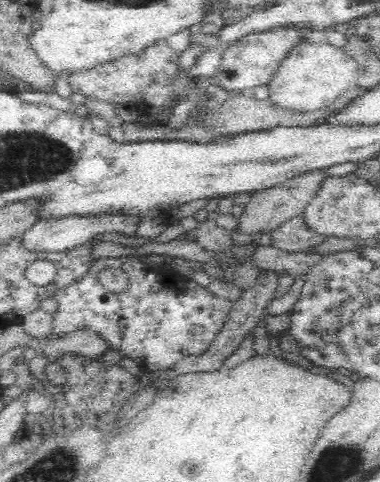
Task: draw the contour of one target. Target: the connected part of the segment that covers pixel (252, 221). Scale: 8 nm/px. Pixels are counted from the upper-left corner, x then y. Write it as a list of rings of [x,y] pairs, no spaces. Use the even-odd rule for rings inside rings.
[[[323,169],[313,170],[295,178],[287,179],[285,182],[271,187],[253,192],[249,202],[245,204],[244,211],[240,216],[238,231],[240,233],[252,234],[267,233],[270,234],[275,228],[284,224],[289,218],[297,216],[304,212],[304,208],[311,202],[311,199],[319,192],[323,181],[329,177]]]

